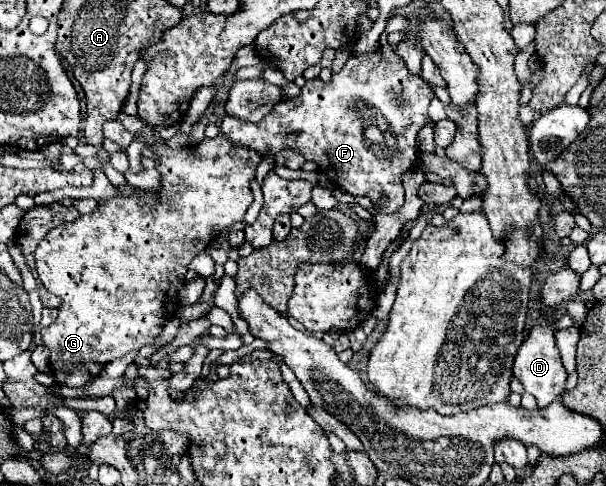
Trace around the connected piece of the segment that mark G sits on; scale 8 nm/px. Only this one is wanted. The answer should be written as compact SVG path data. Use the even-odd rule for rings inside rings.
M220 133L214 139L206 137L200 145L188 145L184 149L170 149L164 139L158 139L150 143L150 149L158 155L156 169L160 173L160 189L154 193L158 205L146 205L136 199L132 185L116 187L114 197L98 201L98 211L120 211L110 211L112 215L108 217L96 217L96 213L80 215L72 223L62 223L42 239L34 253L36 271L44 287L62 301L54 323L42 327L44 345L50 349L52 375L62 385L84 387L104 369L106 363L128 351L138 351L144 345L152 345L156 351L164 349L166 345L158 345L156 339L162 333L164 321L174 317L180 307L178 289L186 283L188 263L194 255L204 251L224 227L242 221L252 203L248 185L254 179L262 157L252 149L230 143L226 135Z

